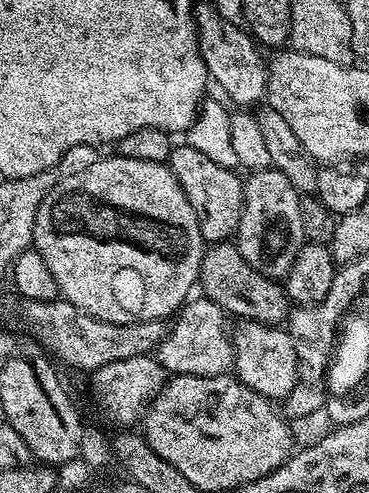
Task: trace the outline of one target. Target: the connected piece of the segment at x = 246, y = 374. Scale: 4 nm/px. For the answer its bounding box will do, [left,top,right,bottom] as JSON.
[232,321,298,401]

